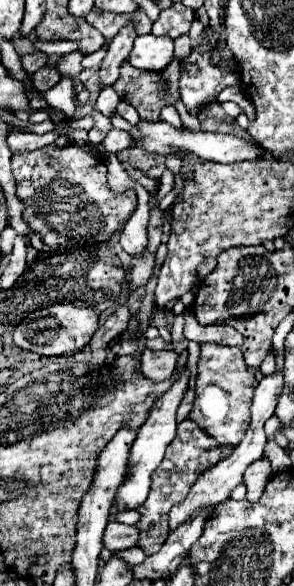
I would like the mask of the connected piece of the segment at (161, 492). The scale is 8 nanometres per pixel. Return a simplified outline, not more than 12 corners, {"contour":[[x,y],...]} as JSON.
{"contour":[[192,420],[178,424],[140,508],[138,546],[162,546],[168,512],[226,458]]}

